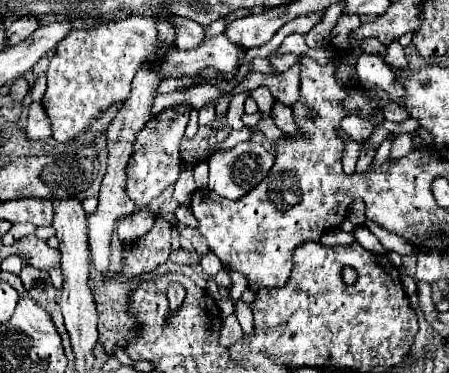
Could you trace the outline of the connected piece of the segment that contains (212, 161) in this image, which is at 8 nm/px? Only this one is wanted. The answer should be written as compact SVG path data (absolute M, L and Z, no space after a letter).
M239 142L231 150L215 152L209 158L209 188L227 200L237 200L249 190L253 190L275 164L275 156L261 144L255 142Z

